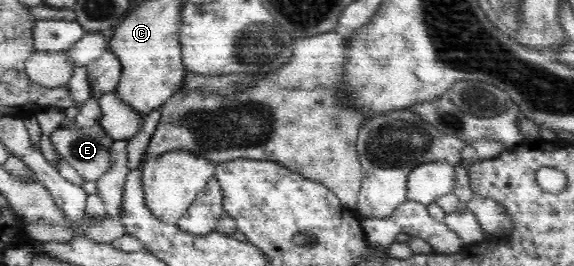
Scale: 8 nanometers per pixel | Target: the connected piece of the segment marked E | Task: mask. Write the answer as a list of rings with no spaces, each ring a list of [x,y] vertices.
[[[97,123],[95,126],[84,128],[61,127],[50,134],[50,141],[56,153],[62,155],[68,165],[74,167],[84,180],[98,180],[111,166],[111,149],[114,140]]]

